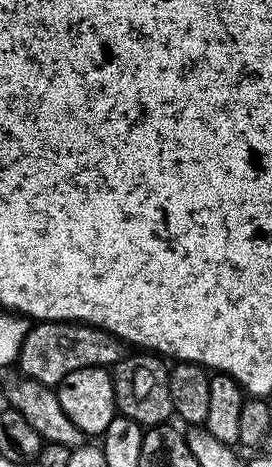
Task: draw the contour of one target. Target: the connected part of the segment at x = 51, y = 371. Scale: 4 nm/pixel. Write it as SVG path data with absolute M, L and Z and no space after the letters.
M38 321L23 340L23 348L19 352L16 365L21 366L20 373L25 378L56 388L63 379L71 376L71 372L85 365L102 365L100 337L102 335L94 327L84 324Z

